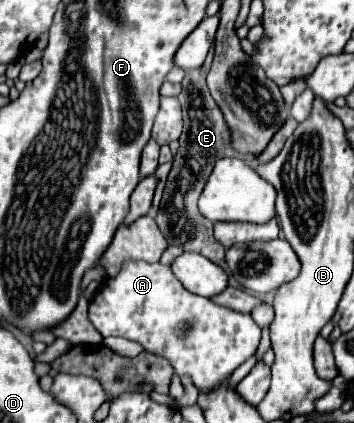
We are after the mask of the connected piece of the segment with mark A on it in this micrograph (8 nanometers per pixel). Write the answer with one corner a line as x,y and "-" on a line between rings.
125,262
115,278
107,278
99,294
89,304
89,320
103,336
121,336
139,342
147,352
163,356
171,362
175,376
189,376
199,390
199,394
211,392
217,384
227,380
237,366
249,360
259,346
261,330
249,314
233,312
215,304
211,298
191,294
163,264
147,262

